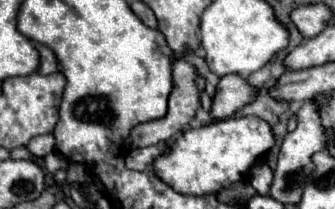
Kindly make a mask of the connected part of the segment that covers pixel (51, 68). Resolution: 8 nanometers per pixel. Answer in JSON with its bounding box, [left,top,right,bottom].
[32,42,58,74]

